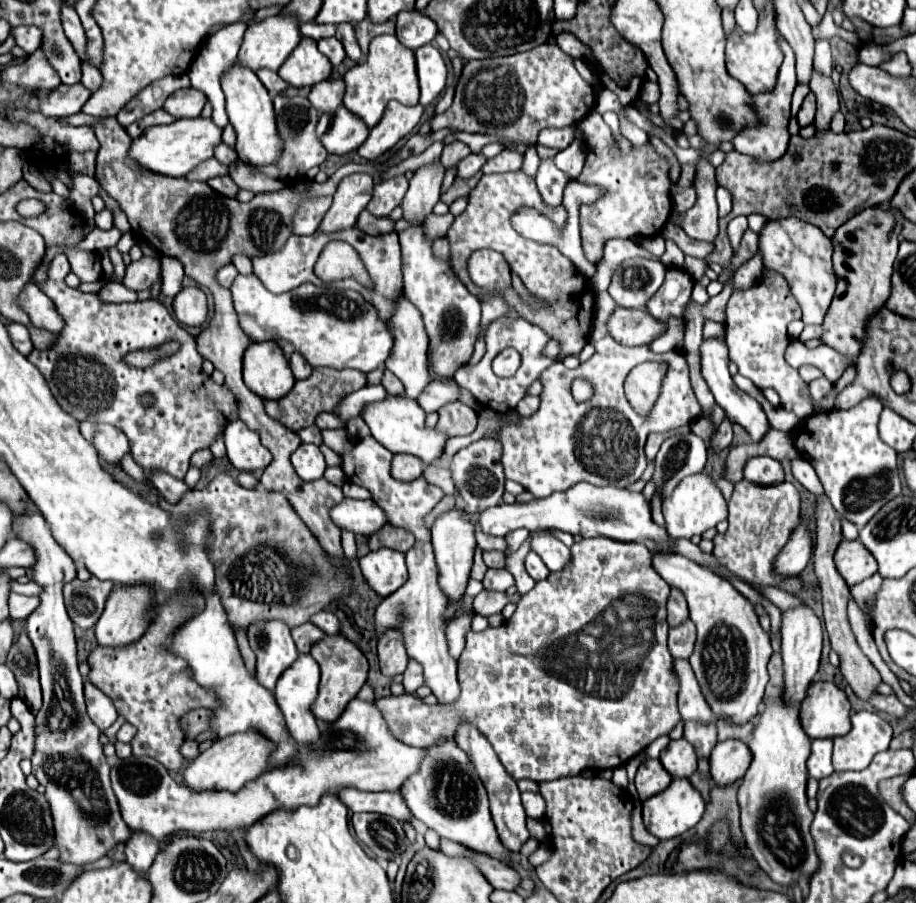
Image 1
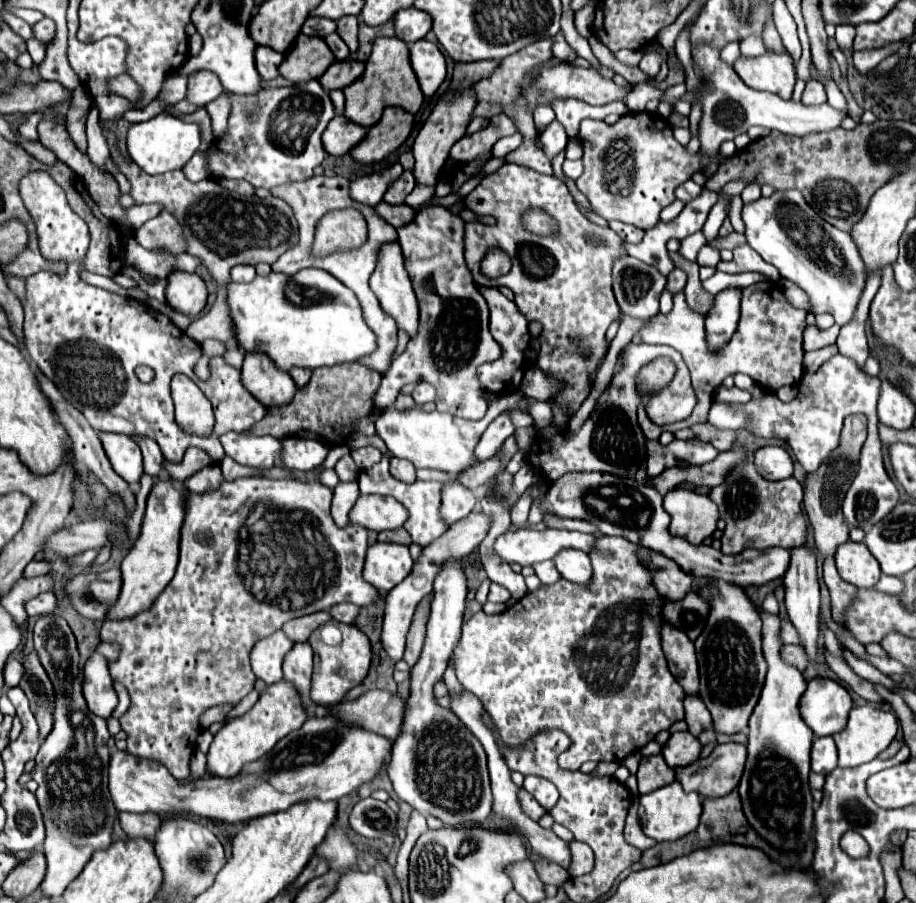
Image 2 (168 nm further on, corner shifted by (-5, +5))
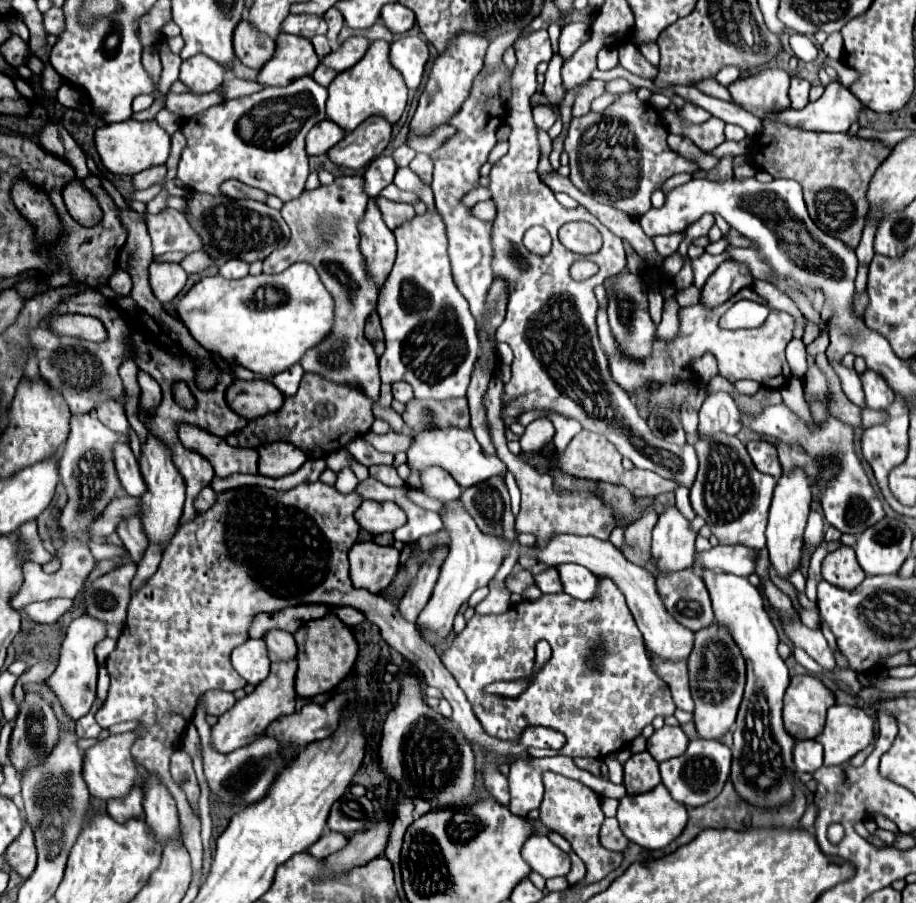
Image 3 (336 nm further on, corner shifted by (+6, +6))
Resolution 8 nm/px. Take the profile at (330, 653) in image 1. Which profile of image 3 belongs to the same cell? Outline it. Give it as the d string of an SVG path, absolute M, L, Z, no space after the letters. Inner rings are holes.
M326 614L324 618L310 620L298 628L294 634L298 644L298 672L296 672L296 692L302 698L312 698L316 694L324 694L334 690L352 670L356 656L358 656L358 644L354 638L354 632L350 626L346 626L338 616Z

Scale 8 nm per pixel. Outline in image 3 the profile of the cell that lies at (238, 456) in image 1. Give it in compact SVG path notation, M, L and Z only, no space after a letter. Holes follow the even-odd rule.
M180 424L178 436L184 448L194 448L194 452L200 452L210 460L216 476L230 476L232 472L258 472L258 454L254 448L234 448L226 440L190 424Z

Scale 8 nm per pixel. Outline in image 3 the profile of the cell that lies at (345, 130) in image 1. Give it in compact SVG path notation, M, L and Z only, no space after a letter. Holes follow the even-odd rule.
M322 120L316 124L306 136L306 152L308 156L326 154L336 142L344 138L344 130L340 130L332 120Z

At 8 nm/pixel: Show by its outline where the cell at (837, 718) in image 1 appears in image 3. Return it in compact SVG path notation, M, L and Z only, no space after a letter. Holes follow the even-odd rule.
M804 674L794 676L784 694L782 720L786 732L796 738L816 738L826 720L826 710L834 706L834 694L820 678Z

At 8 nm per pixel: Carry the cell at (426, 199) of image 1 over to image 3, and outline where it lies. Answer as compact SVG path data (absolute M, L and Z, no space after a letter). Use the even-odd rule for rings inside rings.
M462 32L462 36L454 38L452 44L448 44L444 54L438 54L438 58L432 62L432 70L428 74L428 82L424 86L424 92L420 96L420 104L416 108L416 114L412 118L410 128L418 134L428 134L434 126L446 124L462 106L462 102L470 94L470 86L474 76L484 66L484 56L490 40L484 40L484 36L476 36L474 32Z

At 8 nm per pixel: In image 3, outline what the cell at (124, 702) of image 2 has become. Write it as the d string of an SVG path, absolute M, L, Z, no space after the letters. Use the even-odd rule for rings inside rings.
M102 664L102 666L100 666L100 676L98 676L98 698L100 698L100 700L106 700L106 696L108 696L108 686L110 686L110 678L108 678L106 668L104 668L104 664Z

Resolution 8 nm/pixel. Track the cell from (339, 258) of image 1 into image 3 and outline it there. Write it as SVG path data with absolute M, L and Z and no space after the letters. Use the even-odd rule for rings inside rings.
M374 198L368 200L368 208L364 212L364 218L358 224L358 230L362 236L360 250L368 260L368 272L372 274L376 284L382 288L394 264L396 240L392 230L384 224Z

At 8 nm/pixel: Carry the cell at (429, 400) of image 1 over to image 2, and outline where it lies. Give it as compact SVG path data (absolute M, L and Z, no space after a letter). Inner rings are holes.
M419 383L411 395L417 405L425 405L429 401L435 401L435 387L429 383Z

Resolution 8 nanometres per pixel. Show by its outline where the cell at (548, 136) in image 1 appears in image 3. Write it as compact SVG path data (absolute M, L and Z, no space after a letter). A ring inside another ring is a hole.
M554 52L552 60L548 62L548 70L546 70L546 80L544 80L544 94L550 98L552 104L562 104L564 100L564 88L562 88L562 78L560 78L560 68L562 68L562 56L558 52Z

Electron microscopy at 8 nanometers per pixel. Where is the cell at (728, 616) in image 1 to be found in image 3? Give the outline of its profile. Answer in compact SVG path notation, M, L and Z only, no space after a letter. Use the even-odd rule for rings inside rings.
M712 624L696 632L694 650L688 658L688 670L690 670L690 690L696 704L694 708L696 732L700 738L718 740L736 722L736 714L742 702L742 692L746 682L744 658L740 656L740 650L736 648L736 642L732 640L730 632L726 628L720 628L718 624Z

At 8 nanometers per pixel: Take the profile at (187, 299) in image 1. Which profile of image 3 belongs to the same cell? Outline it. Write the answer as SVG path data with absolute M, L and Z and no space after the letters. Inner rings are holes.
M152 262L152 266L148 266L148 280L154 296L160 302L170 302L184 288L186 272L180 264Z

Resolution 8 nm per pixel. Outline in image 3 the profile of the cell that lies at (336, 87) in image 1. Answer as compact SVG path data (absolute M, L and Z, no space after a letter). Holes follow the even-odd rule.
M352 36L348 38L336 52L330 52L322 62L326 66L332 66L336 72L344 72L352 68L368 50L370 40L364 36Z

